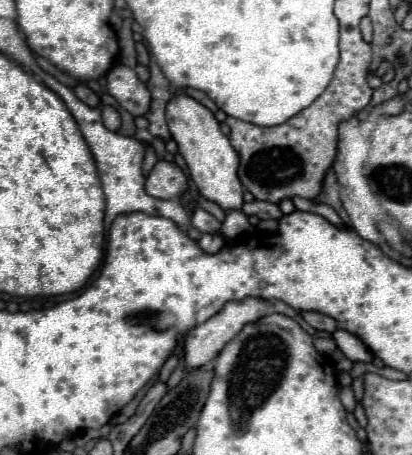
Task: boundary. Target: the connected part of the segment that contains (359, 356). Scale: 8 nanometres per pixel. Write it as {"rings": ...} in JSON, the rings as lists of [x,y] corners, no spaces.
{"rings":[[[337,330],[333,332],[333,338],[337,342],[337,346],[341,348],[341,352],[353,360],[353,362],[371,362],[371,352],[367,350],[367,346],[363,346],[363,342],[359,338],[355,338],[353,334],[345,332],[345,330]]]}

